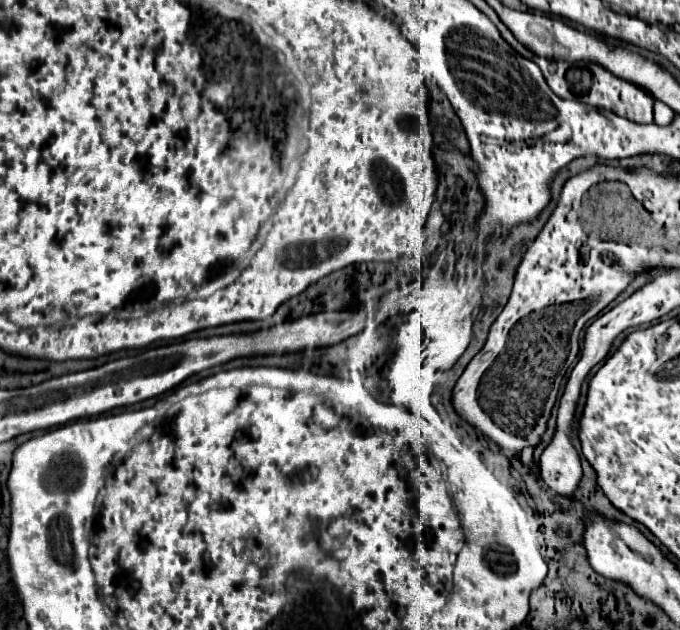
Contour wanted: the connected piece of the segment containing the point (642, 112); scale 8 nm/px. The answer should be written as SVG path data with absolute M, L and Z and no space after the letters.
M624 87L626 117L636 123L652 123L652 99L638 87Z

